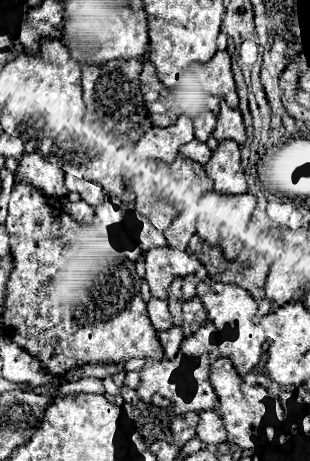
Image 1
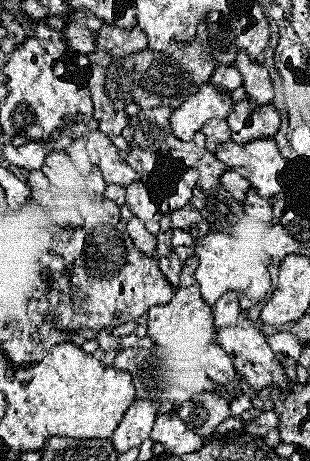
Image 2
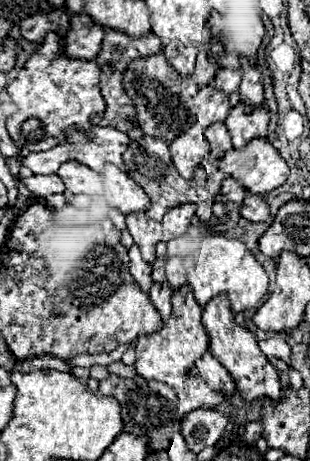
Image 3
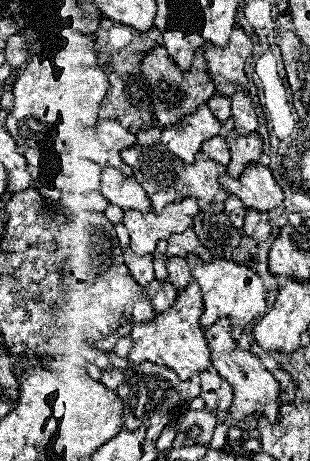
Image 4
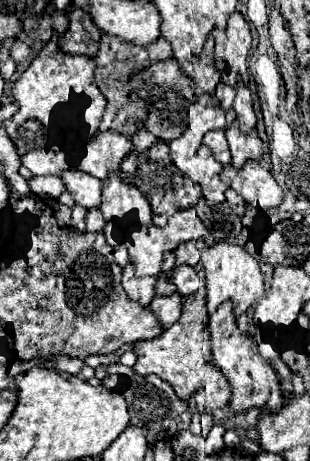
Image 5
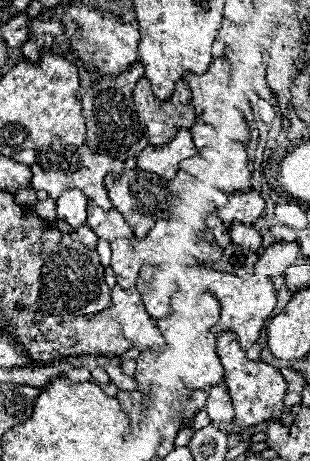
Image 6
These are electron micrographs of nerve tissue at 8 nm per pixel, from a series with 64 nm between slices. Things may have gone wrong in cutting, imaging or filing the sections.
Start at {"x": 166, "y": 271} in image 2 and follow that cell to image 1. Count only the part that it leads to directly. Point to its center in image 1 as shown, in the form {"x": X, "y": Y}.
{"x": 171, "y": 341}

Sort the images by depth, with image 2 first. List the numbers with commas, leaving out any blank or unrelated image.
2, 3, 5, 4, 6, 1

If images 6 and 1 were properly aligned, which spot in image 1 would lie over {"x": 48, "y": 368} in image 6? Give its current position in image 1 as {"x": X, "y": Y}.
{"x": 55, "y": 377}

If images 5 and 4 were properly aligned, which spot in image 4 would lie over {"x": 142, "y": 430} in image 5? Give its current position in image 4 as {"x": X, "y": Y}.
{"x": 140, "y": 424}

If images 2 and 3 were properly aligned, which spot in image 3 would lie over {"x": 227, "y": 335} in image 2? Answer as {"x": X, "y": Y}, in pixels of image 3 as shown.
{"x": 221, "y": 334}

